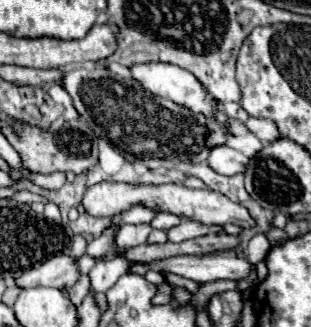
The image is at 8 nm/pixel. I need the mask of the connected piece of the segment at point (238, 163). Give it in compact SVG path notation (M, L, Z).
M218 146L218 148L210 150L208 164L218 174L234 176L234 174L244 172L244 168L248 166L248 158L244 154L240 154L240 152L236 152L236 150L228 148L228 146Z

